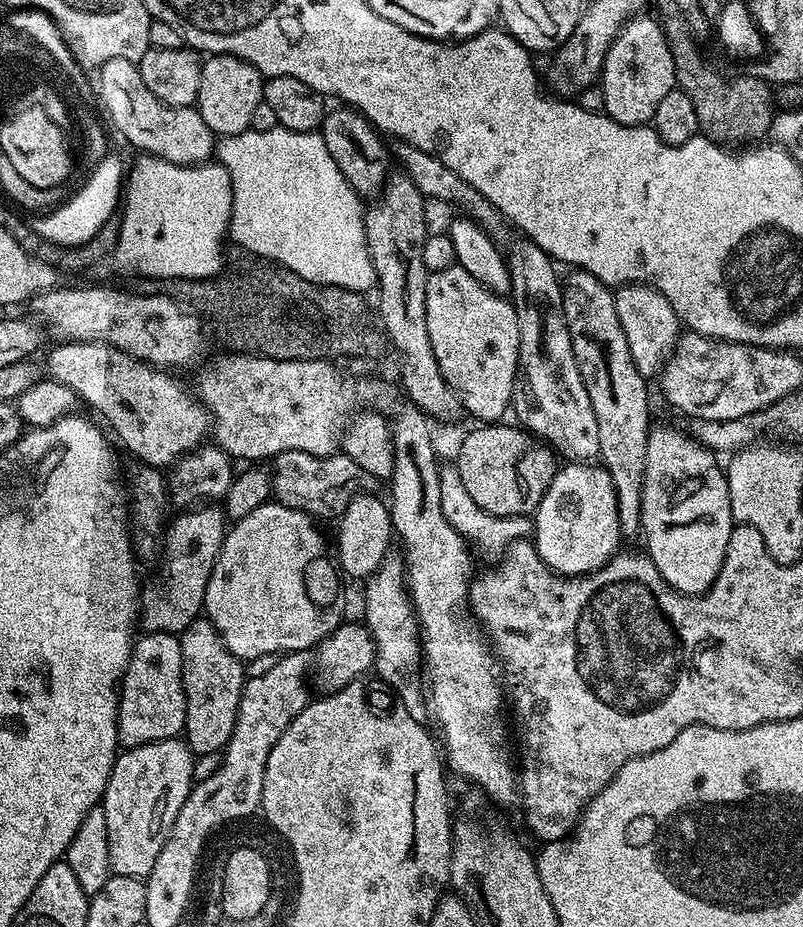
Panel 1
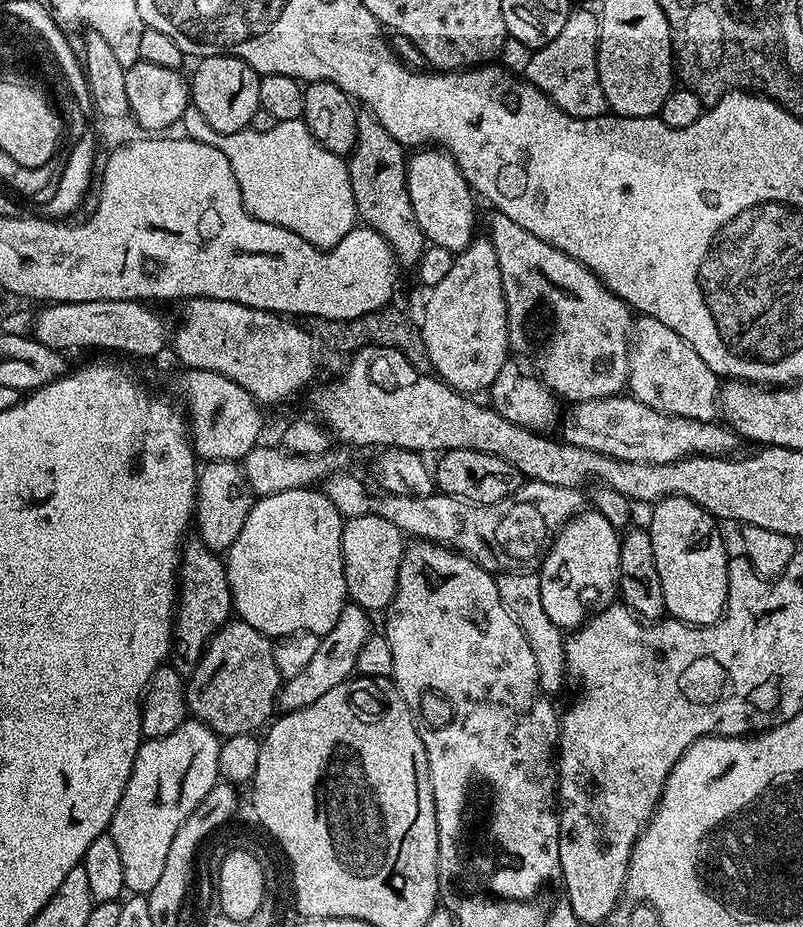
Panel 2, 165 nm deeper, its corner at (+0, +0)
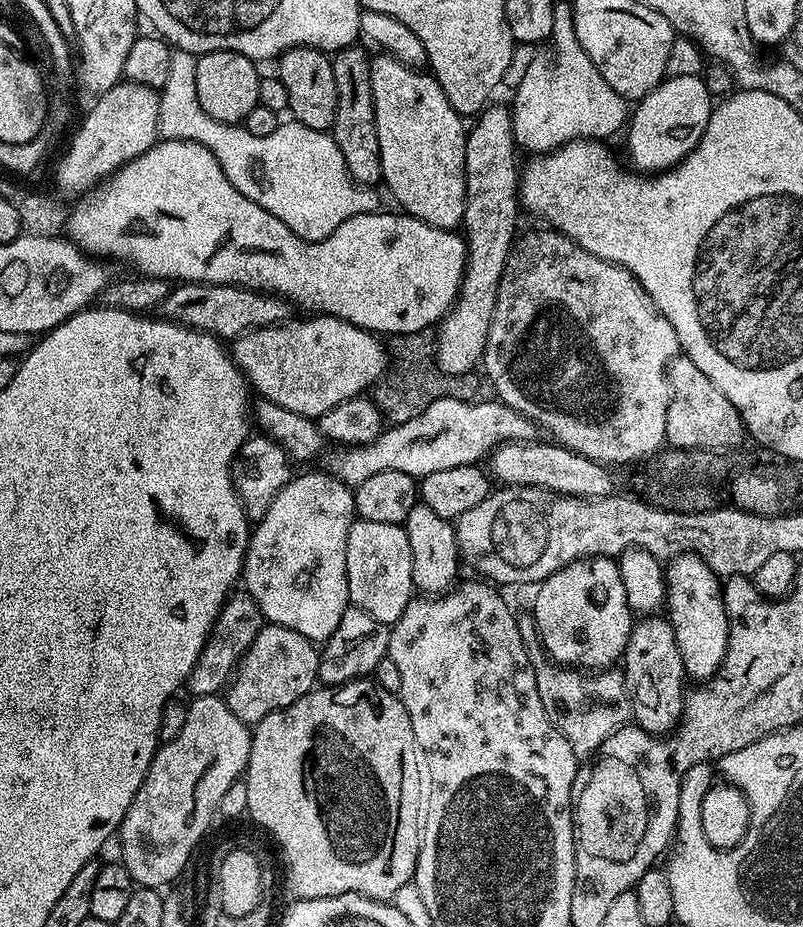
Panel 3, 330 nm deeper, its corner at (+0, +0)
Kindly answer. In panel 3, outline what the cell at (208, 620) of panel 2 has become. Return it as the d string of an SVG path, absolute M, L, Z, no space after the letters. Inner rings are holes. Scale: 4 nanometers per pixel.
M234 590L224 600L223 606L220 608L219 616L212 624L211 634L207 638L207 642L203 646L202 654L199 655L198 662L195 663L186 681L187 691L191 691L193 697L213 696L225 689L229 683L233 672L236 671L240 664L240 659L246 654L246 650L254 642L254 638L258 638L258 634L266 627L266 621L262 610L258 606L258 602L254 602L254 598L246 590Z

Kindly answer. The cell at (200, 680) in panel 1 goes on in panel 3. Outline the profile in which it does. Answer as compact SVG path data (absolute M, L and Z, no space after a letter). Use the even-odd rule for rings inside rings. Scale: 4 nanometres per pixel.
M268 624L254 638L254 642L246 650L246 654L240 659L240 664L233 672L230 683L226 688L226 699L230 710L244 724L255 726L259 724L266 714L277 712L279 708L290 706L298 702L306 693L317 687L320 674L320 652L313 641L307 640L298 630L290 630L286 626Z

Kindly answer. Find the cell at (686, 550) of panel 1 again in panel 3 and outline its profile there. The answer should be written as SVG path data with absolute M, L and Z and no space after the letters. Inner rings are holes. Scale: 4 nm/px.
M684 552L681 556L674 556L667 561L664 570L664 582L666 585L666 619L672 623L674 638L678 642L678 650L682 654L682 666L684 675L692 682L706 682L716 675L720 663L728 649L728 626L730 623L730 608L726 603L726 592L720 589L721 577L716 575L702 558L698 558L693 552Z

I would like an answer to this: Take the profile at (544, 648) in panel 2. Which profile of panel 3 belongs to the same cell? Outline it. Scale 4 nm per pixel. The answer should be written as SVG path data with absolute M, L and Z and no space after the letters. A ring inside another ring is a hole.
M530 614L521 615L518 619L518 630L522 634L524 649L532 663L532 669L538 682L538 698L542 698L542 706L550 718L550 722L570 742L574 754L578 758L591 757L600 749L619 728L625 727L630 720L630 709L628 706L628 691L624 685L624 677L616 670L600 670L595 674L585 674L583 671L574 668L565 668L559 664L553 664L548 659L544 647L540 644L540 636L536 632L536 619Z

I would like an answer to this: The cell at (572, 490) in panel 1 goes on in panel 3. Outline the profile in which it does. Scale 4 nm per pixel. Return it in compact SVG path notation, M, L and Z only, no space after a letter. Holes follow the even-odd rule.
M589 556L586 560L575 560L570 562L562 570L558 570L554 574L550 574L550 578L541 580L535 589L536 601L530 608L530 615L536 619L536 632L540 636L540 644L544 647L545 653L553 664L559 664L565 668L574 668L577 670L608 670L613 667L612 664L621 659L624 655L624 647L630 638L630 630L634 623L634 613L626 602L626 586L622 586L622 578L620 577L620 565L611 556Z

